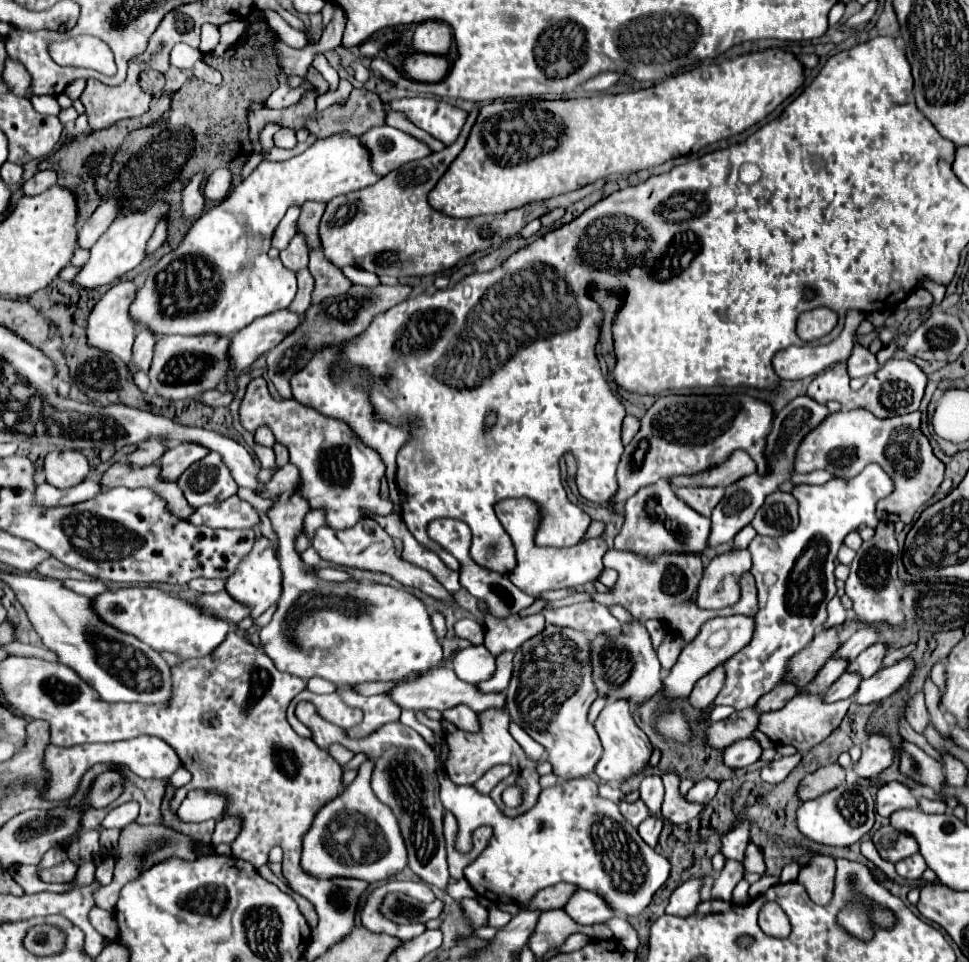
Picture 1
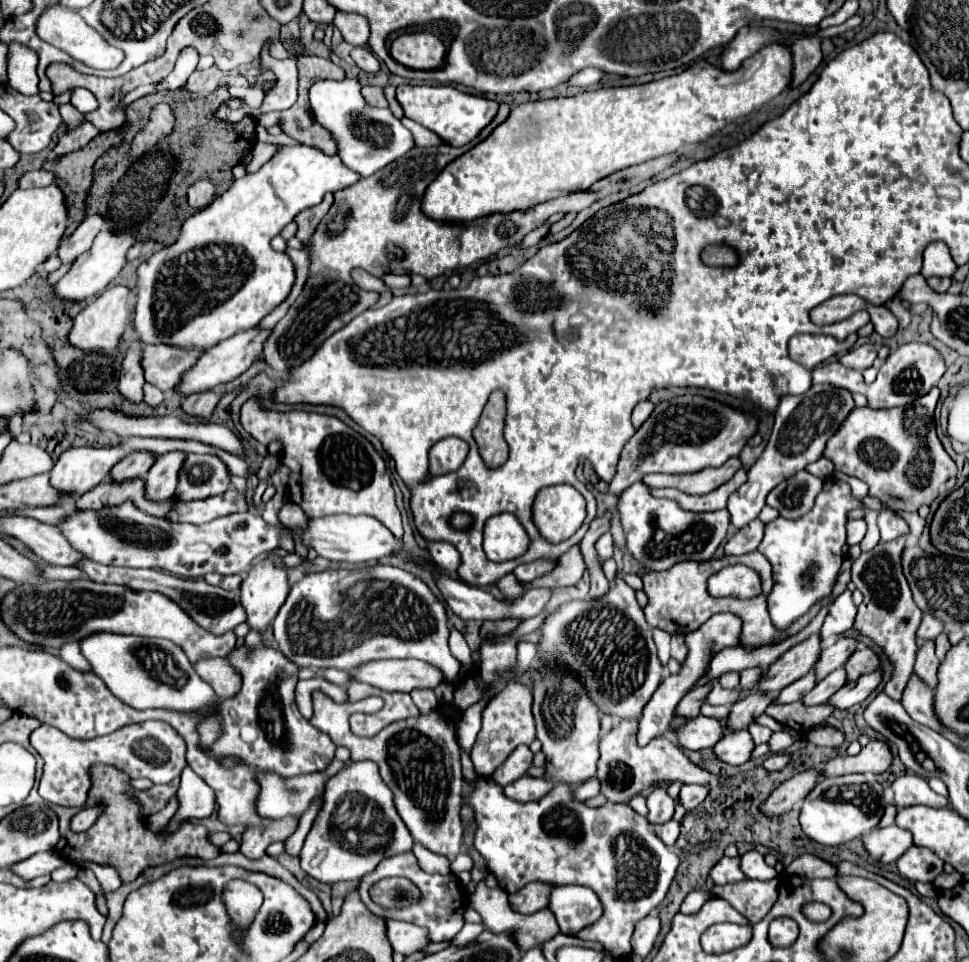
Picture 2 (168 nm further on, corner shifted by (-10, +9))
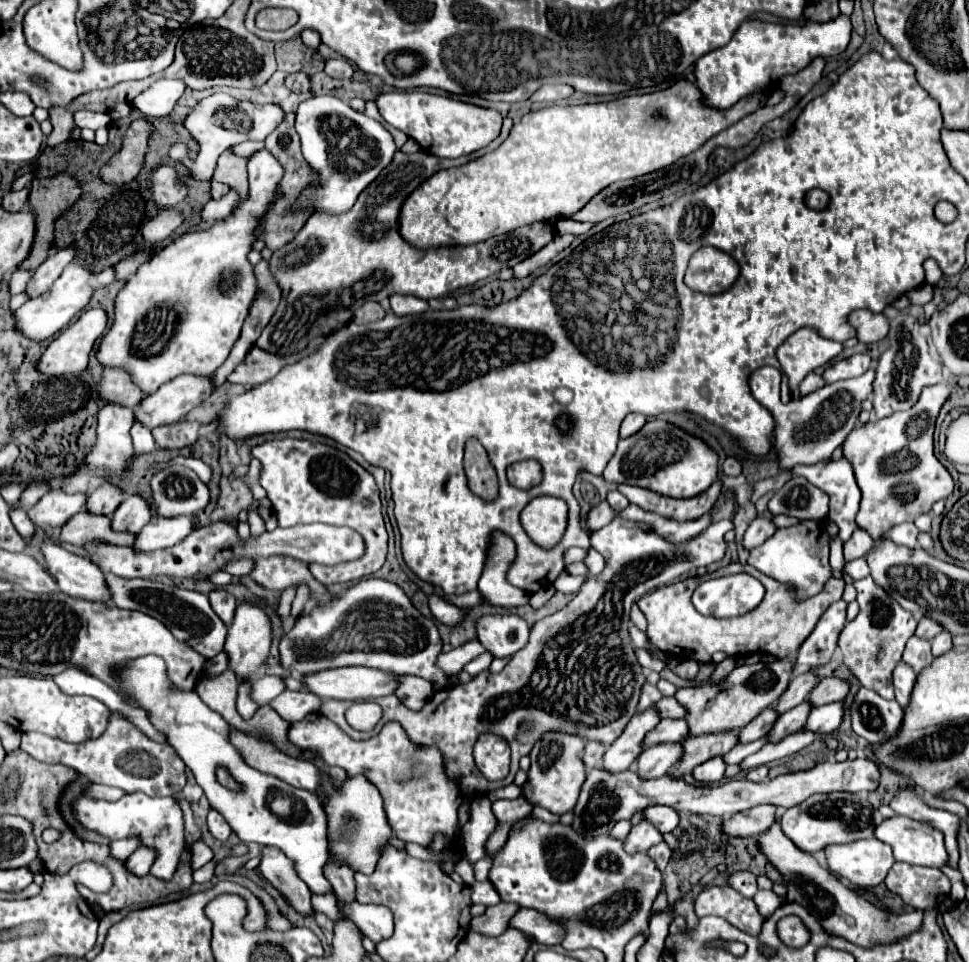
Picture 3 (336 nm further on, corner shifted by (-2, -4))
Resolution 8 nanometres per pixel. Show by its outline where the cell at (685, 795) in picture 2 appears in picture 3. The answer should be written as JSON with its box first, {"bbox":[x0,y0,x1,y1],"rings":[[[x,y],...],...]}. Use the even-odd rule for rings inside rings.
{"bbox":[645,806,679,834],"rings":[[[649,806],[649,808],[645,808],[645,818],[651,820],[665,834],[665,832],[671,832],[677,828],[679,812],[669,806]]]}

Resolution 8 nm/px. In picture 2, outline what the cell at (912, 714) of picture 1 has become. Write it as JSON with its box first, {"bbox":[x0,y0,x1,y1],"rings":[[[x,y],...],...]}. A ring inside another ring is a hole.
{"bbox":[915,639,939,687],"rings":[[[927,639],[917,647],[915,673],[923,681],[929,681],[931,687],[935,687],[937,685],[937,667],[939,667],[939,659],[935,657],[935,641]]]}

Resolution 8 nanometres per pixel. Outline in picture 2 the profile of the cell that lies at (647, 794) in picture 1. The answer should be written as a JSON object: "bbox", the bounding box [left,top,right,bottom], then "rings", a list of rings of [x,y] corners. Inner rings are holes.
{"bbox":[647,787,675,825],"rings":[[[655,787],[653,793],[647,797],[647,821],[649,825],[661,825],[661,823],[667,823],[671,821],[673,813],[675,813],[675,801],[667,795],[665,787]]]}

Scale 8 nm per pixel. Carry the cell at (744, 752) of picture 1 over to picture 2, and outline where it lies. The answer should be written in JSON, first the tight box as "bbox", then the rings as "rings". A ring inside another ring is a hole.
{"bbox":[713,729,753,765],"rings":[[[743,729],[741,733],[725,733],[715,745],[713,745],[713,753],[719,761],[729,763],[729,765],[743,765],[745,761],[749,761],[751,751],[753,751],[753,739],[749,735],[747,729]]]}

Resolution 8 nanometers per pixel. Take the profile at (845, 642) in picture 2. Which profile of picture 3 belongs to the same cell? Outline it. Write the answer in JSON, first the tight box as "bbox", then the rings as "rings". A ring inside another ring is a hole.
{"bbox":[773,670,819,714],"rings":[[[807,670],[807,672],[799,674],[799,676],[795,676],[795,678],[791,680],[789,688],[787,688],[787,690],[781,694],[781,698],[773,704],[773,708],[775,708],[779,714],[791,710],[793,706],[797,706],[797,704],[801,704],[803,700],[807,700],[809,690],[813,690],[813,686],[817,686],[817,682],[819,682],[819,676],[817,676],[813,670]]]}

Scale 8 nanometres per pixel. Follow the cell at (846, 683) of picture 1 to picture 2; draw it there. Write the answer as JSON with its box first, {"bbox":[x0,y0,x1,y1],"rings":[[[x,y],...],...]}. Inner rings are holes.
{"bbox":[803,669,845,705],"rings":[[[837,669],[833,671],[829,677],[825,677],[825,681],[819,681],[805,697],[803,703],[805,705],[821,705],[825,703],[839,687],[845,685],[845,669]]]}

